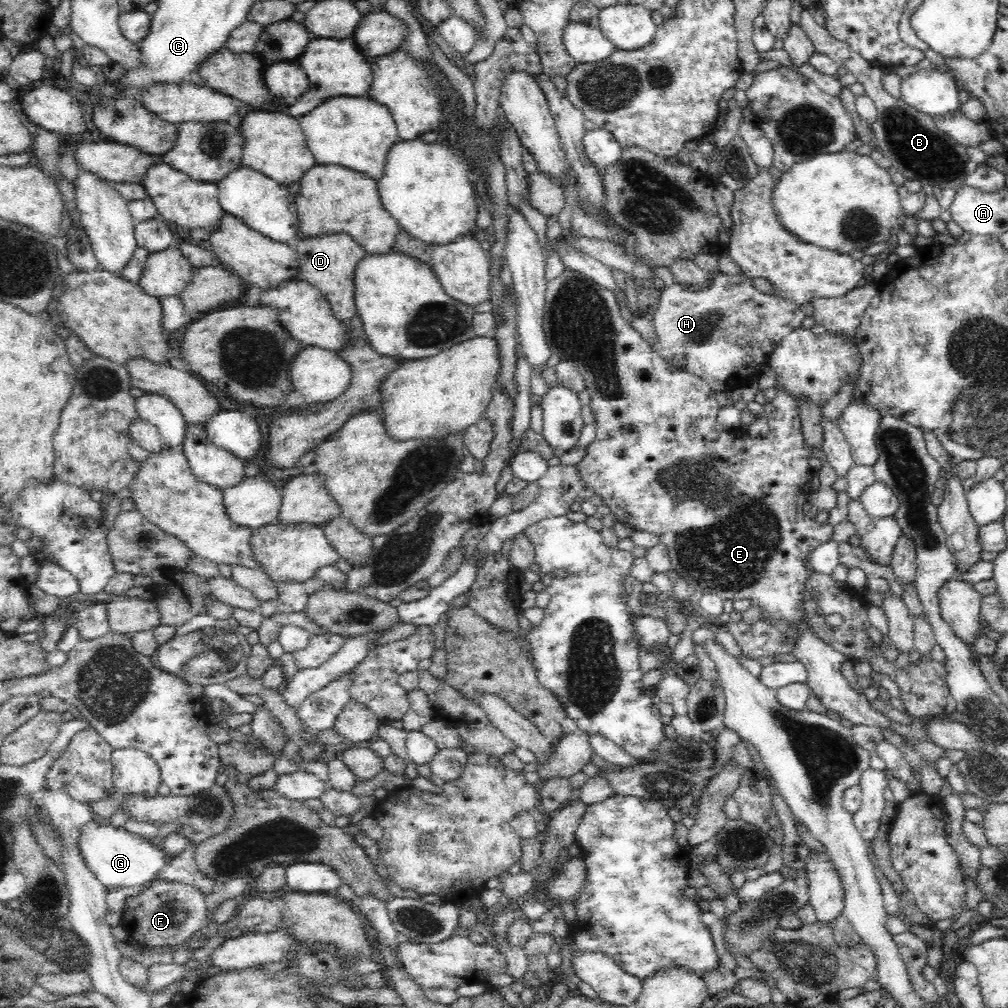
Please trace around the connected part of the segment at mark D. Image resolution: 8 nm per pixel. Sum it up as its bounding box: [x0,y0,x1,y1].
[297,234,366,323]

